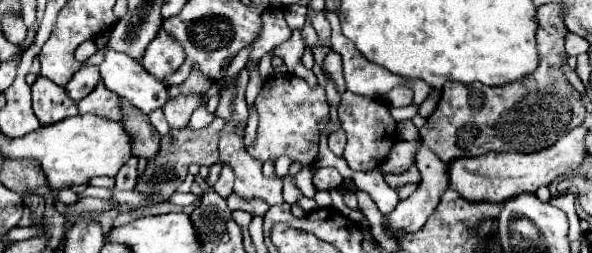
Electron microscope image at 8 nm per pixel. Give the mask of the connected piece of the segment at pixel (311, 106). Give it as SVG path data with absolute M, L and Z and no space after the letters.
M275 76L265 80L259 96L255 98L255 108L259 112L259 128L255 142L247 148L247 152L261 160L277 160L279 156L287 154L291 160L307 166L317 158L317 134L319 134L317 119L329 115L329 105L323 86L317 86L315 90L309 88L309 84L295 76Z

